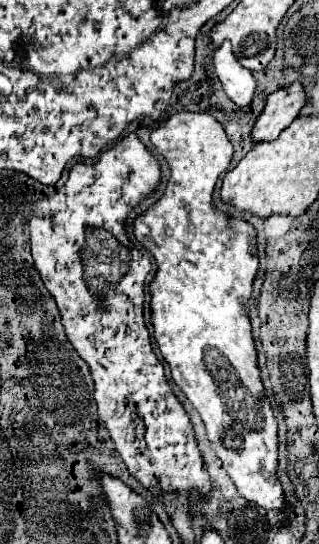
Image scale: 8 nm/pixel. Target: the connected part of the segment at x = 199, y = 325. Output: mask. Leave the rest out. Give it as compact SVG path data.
M209 113L173 115L165 125L151 133L151 143L171 165L171 181L165 195L135 221L137 241L153 253L159 267L155 281L151 283L155 341L171 367L175 385L183 389L187 399L201 413L211 447L223 461L239 495L263 509L287 515L289 503L285 499L283 485L277 479L277 419L269 399L265 413L265 397L261 397L265 387L261 383L251 321L245 311L245 299L251 297L253 281L259 271L257 229L241 219L229 219L213 205L213 189L219 175L225 173L231 163L233 145L229 143L221 123Z

